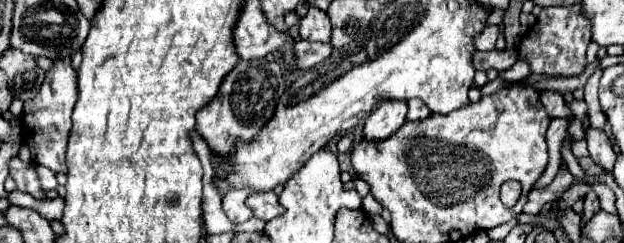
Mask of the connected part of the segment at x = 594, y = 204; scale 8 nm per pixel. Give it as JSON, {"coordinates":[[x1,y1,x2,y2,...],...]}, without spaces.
{"coordinates":[[588,191,586,197,584,197,584,215,582,215,582,223,580,223,580,225,588,223,590,217,592,217,596,211,600,211,600,199,598,199,598,195,596,195,594,191]]}

